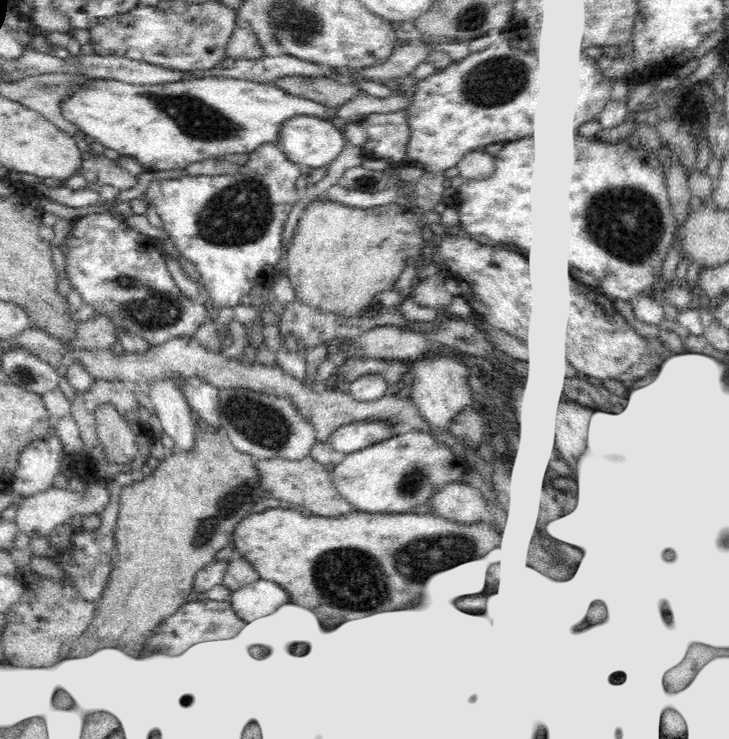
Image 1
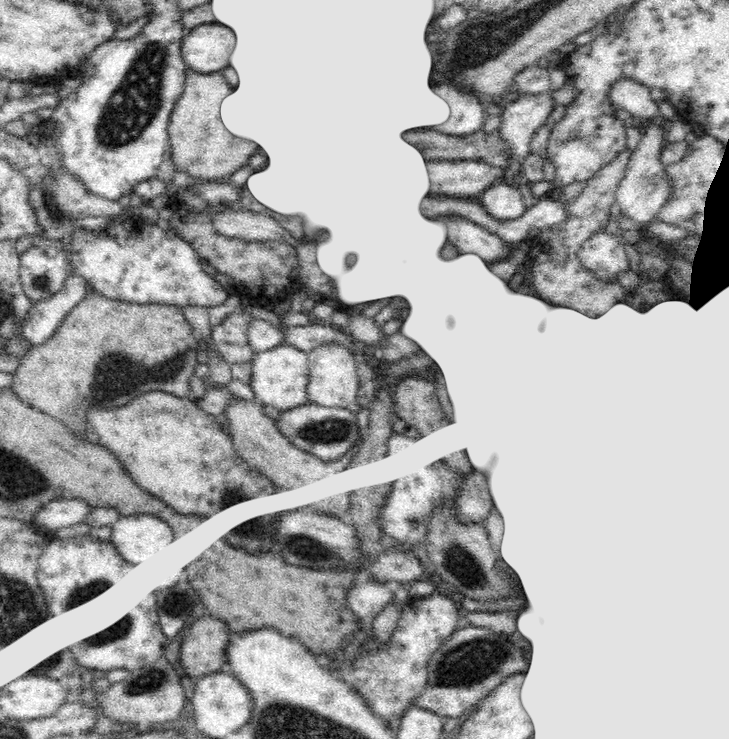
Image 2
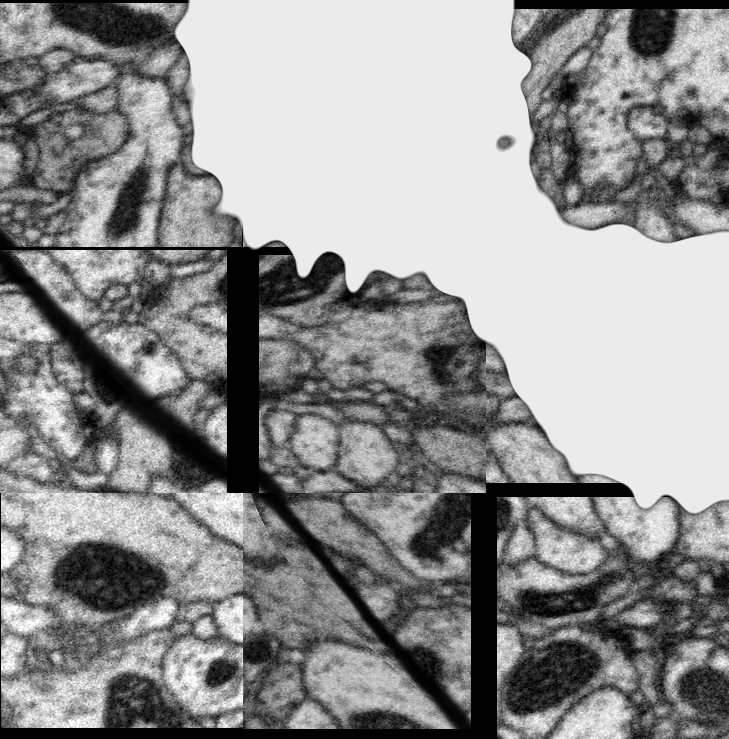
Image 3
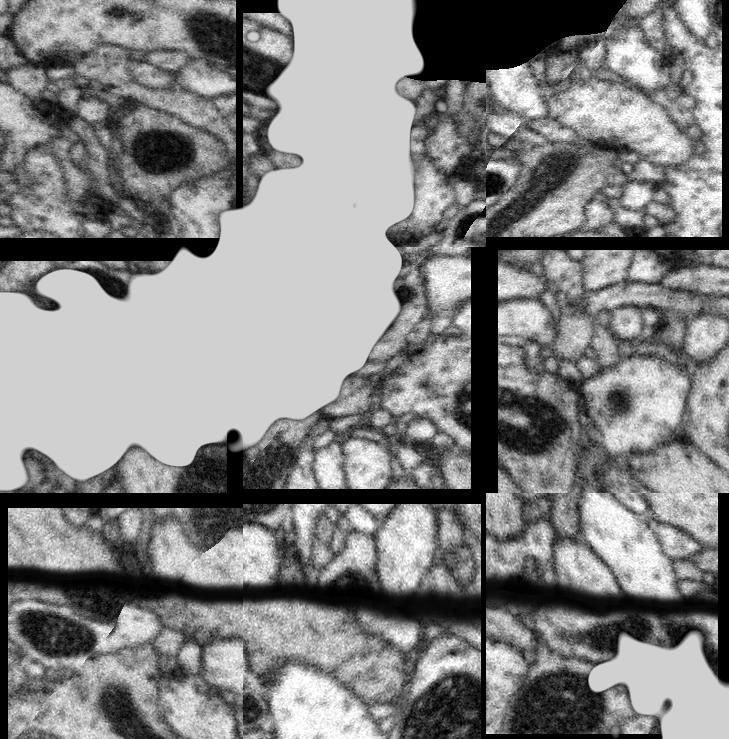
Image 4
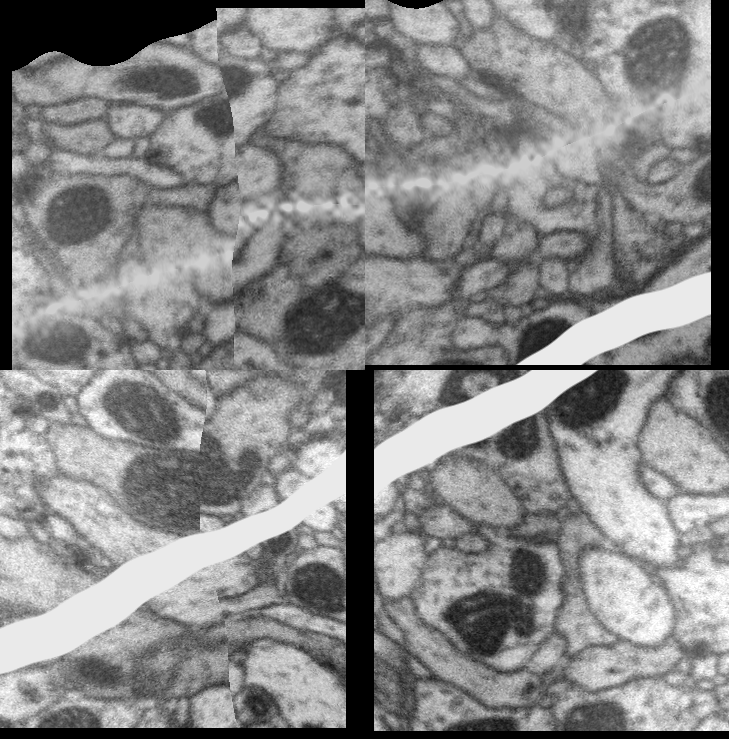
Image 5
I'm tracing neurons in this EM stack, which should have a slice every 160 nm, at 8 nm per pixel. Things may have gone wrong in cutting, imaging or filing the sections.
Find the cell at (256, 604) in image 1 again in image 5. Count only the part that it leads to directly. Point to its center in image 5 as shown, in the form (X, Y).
(221, 710)

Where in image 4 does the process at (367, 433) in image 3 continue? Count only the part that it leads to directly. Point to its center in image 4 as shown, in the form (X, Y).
(404, 547)

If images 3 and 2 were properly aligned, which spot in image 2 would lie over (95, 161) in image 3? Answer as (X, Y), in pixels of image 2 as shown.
(106, 41)

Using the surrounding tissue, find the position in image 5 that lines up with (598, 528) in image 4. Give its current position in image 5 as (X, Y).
(609, 512)

